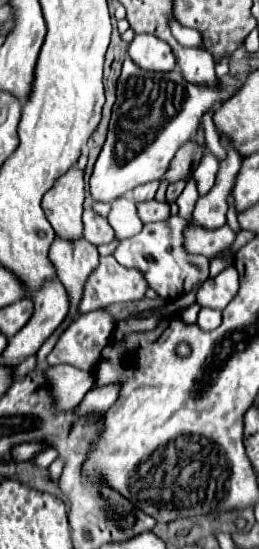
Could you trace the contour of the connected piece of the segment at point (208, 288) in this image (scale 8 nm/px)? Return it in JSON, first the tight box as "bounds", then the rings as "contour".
{"bounds":[197,266,239,310],"contour":[[[227,266],[219,276],[209,278],[197,292],[197,304],[201,308],[223,310],[239,290],[239,274],[235,266]]]}

